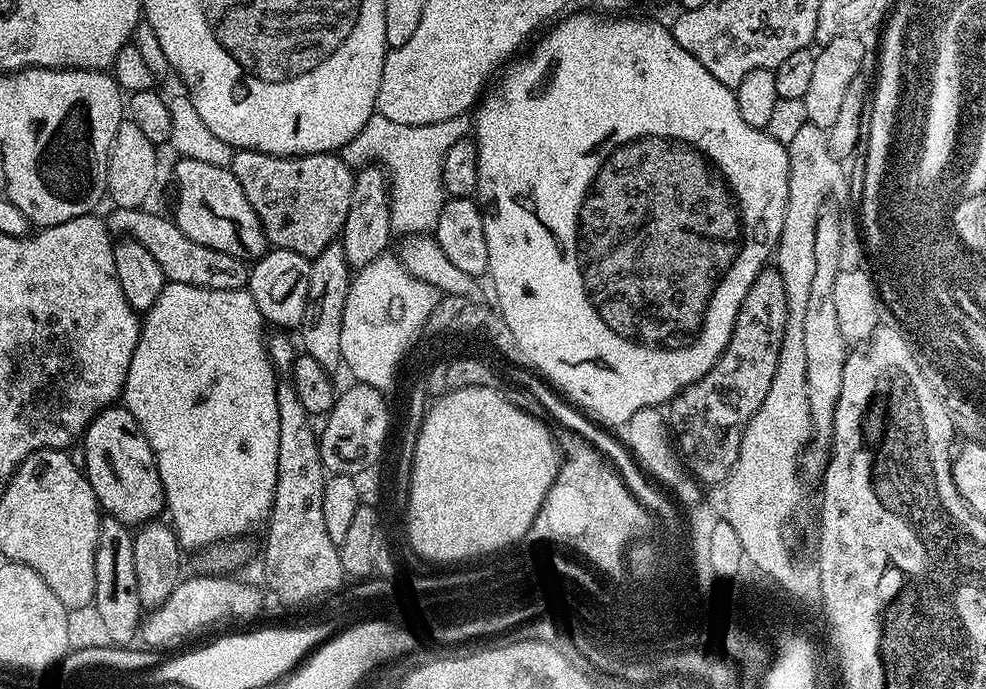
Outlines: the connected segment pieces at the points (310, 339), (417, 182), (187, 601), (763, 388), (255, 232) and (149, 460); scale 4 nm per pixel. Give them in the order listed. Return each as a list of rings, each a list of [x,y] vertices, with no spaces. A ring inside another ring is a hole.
[[[337,242],[326,246],[322,254],[311,257],[310,294],[306,302],[306,314],[302,314],[302,322],[298,329],[299,343],[304,343],[303,351],[316,361],[329,374],[335,373],[342,364],[342,314],[346,306],[348,291],[352,285],[353,271],[346,262],[346,250],[343,243]]]
[[[376,112],[350,143],[341,148],[340,157],[352,168],[365,164],[383,167],[389,181],[393,231],[400,236],[425,235],[435,231],[440,216],[420,216],[420,224],[416,224],[416,231],[413,233],[412,220],[408,220],[408,212],[412,212],[412,204],[396,204],[396,184],[400,184],[400,188],[428,188],[428,184],[436,184],[436,188],[444,188],[441,174],[446,152],[454,146],[455,142],[465,139],[473,128],[474,120],[469,113],[455,115],[454,118],[426,126],[405,126]]]
[[[192,574],[192,577],[181,579],[173,593],[160,606],[149,611],[143,617],[139,639],[149,649],[165,650],[183,642],[187,636],[200,632],[203,628],[212,628],[215,624],[224,624],[227,620],[252,620],[264,608],[265,593],[247,584],[244,580],[236,580],[235,575],[205,576]]]
[[[765,266],[758,278],[754,278],[754,286],[750,286],[738,310],[738,318],[734,322],[726,350],[705,376],[686,386],[667,405],[666,419],[684,467],[700,473],[705,480],[720,480],[730,474],[742,446],[742,434],[750,418],[754,418],[758,406],[762,406],[762,401],[766,399],[774,370],[778,370],[778,354],[782,346],[782,334],[786,334],[787,317],[786,286],[782,286],[782,274],[775,267]]]
[[[189,159],[176,160],[176,188],[180,197],[176,200],[176,224],[186,234],[186,238],[194,238],[194,242],[202,242],[202,246],[210,246],[210,250],[222,250],[222,254],[230,254],[245,262],[255,262],[269,251],[268,236],[260,224],[258,214],[254,214],[254,206],[250,206],[250,198],[238,186],[238,178],[232,173],[231,167],[208,165]]]
[[[123,406],[104,408],[88,423],[82,437],[82,467],[96,500],[107,515],[129,526],[155,521],[165,511],[164,487],[158,474],[156,455],[146,442],[146,434],[138,426],[134,414]]]

